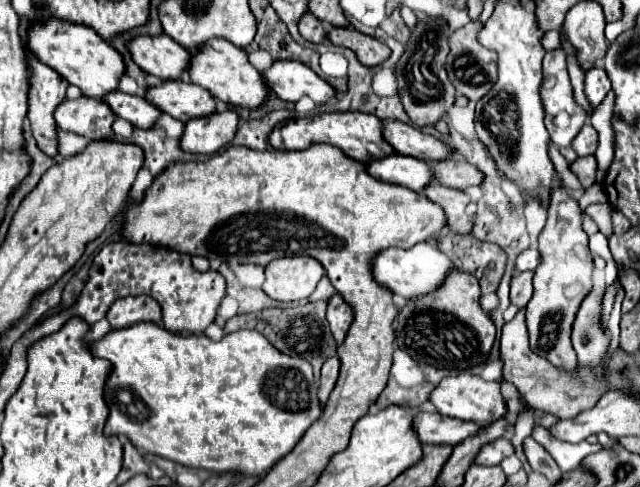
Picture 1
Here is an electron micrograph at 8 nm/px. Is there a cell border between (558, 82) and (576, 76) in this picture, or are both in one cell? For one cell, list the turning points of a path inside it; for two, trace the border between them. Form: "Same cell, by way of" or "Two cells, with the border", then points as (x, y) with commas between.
Two cells, with the border (568, 54), (566, 58), (567, 69), (574, 89), (575, 99), (590, 114)

